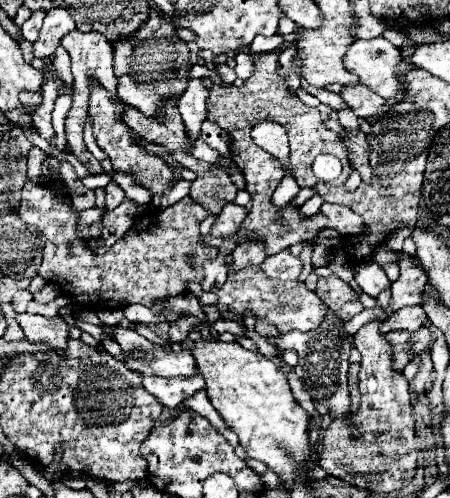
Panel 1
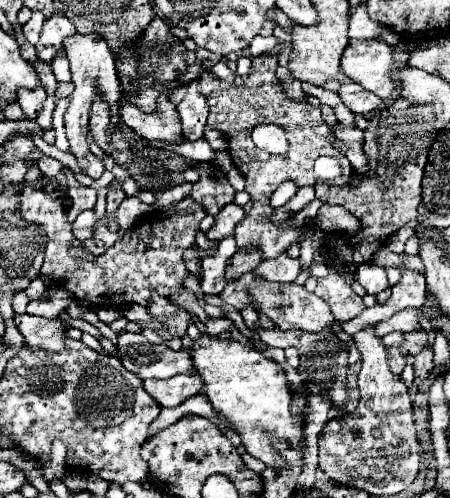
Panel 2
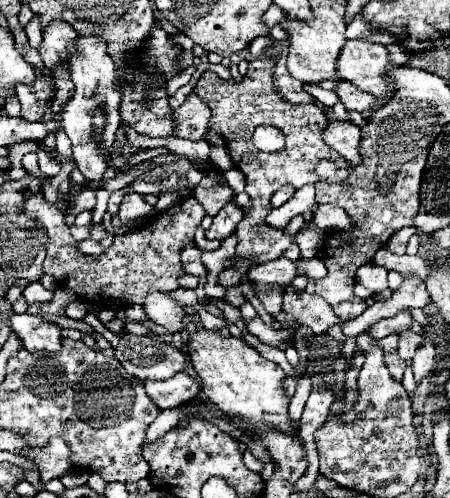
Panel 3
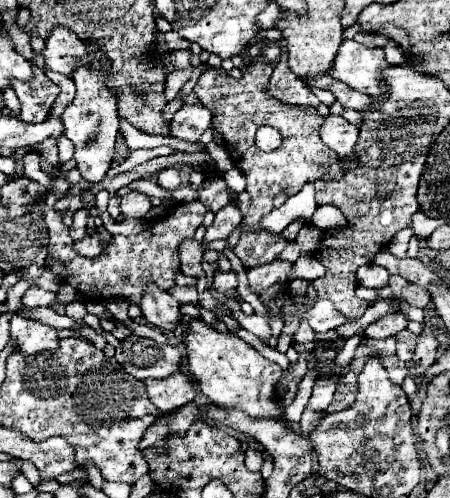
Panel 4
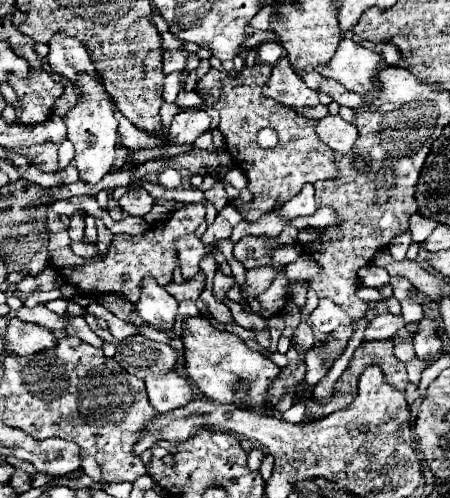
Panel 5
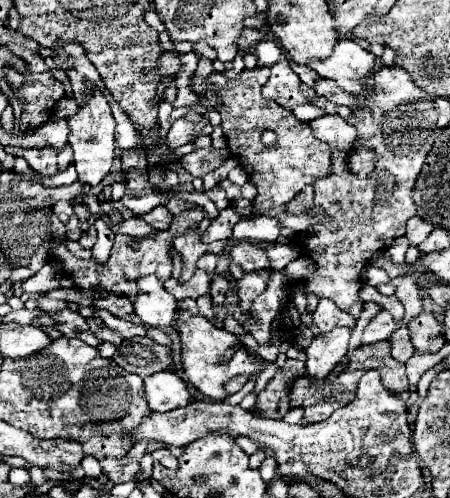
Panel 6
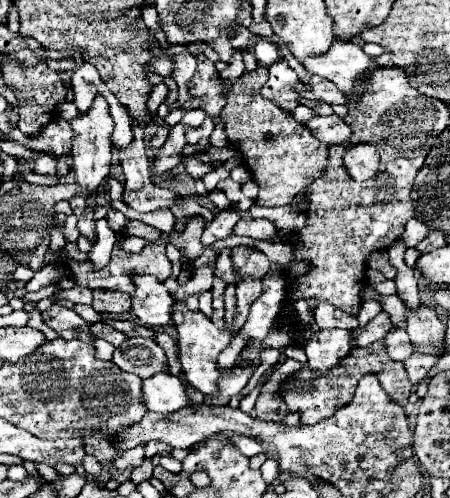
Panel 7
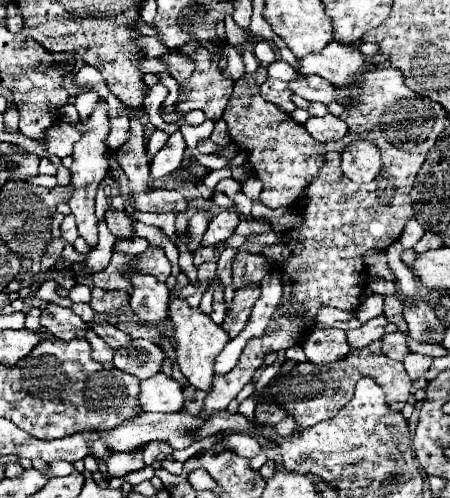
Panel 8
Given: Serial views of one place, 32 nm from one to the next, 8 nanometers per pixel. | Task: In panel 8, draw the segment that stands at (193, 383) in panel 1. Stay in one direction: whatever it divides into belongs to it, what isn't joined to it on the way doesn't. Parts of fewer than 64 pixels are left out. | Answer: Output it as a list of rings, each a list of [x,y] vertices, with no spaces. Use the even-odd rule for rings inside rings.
[[[158,372],[142,380],[138,402],[146,412],[178,412],[184,408],[184,388],[178,380]]]

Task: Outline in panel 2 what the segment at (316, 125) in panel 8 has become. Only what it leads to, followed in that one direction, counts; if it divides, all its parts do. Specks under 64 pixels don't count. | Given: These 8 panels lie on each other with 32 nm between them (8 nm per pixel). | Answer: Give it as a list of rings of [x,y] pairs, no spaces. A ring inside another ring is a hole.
[[[338,124],[338,128],[334,130],[334,136],[336,136],[336,140],[332,144],[346,154],[346,158],[350,160],[354,170],[358,170],[366,176],[368,162],[366,162],[366,154],[364,154],[364,132],[356,126],[348,128],[348,126]]]

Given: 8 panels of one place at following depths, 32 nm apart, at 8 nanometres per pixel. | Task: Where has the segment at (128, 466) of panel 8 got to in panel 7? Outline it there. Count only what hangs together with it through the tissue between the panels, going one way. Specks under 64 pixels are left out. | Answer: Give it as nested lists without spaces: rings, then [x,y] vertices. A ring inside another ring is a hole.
[[[138,444],[136,448],[126,450],[126,452],[118,458],[118,462],[114,462],[114,464],[122,470],[122,468],[126,468],[126,466],[140,466],[142,460],[144,460],[144,444]]]

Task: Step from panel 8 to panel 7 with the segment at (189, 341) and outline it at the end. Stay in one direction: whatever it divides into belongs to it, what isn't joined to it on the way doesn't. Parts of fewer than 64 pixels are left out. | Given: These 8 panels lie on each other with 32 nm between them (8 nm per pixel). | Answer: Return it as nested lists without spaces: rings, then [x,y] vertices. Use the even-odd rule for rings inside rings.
[[[182,302],[176,304],[174,316],[172,316],[176,330],[178,330],[178,352],[180,352],[180,364],[182,372],[186,374],[188,384],[192,384],[196,390],[200,390],[206,396],[216,396],[218,390],[218,380],[226,374],[218,368],[218,354],[232,342],[232,332],[220,330],[212,324],[210,318],[206,318],[200,312],[190,312]]]

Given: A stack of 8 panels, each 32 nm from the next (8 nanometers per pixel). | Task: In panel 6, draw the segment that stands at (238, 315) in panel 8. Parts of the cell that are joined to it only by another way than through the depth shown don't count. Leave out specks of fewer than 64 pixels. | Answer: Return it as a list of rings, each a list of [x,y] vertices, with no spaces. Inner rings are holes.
[[[266,268],[264,272],[248,272],[244,274],[244,278],[238,282],[238,296],[240,296],[240,308],[242,312],[250,312],[250,306],[254,302],[254,298],[266,290],[268,280],[272,276],[272,270]]]

